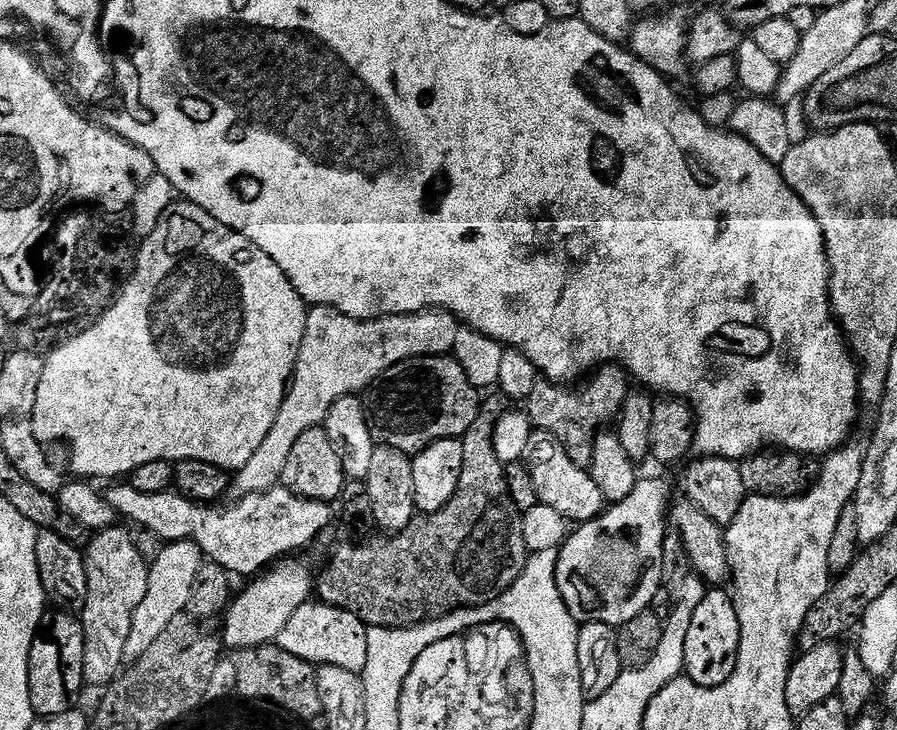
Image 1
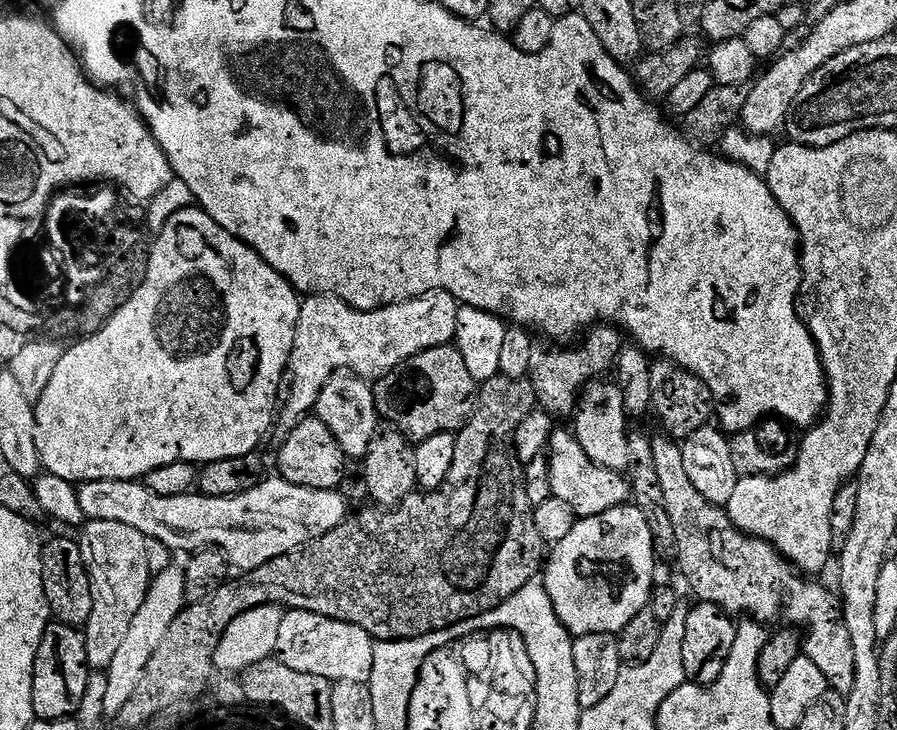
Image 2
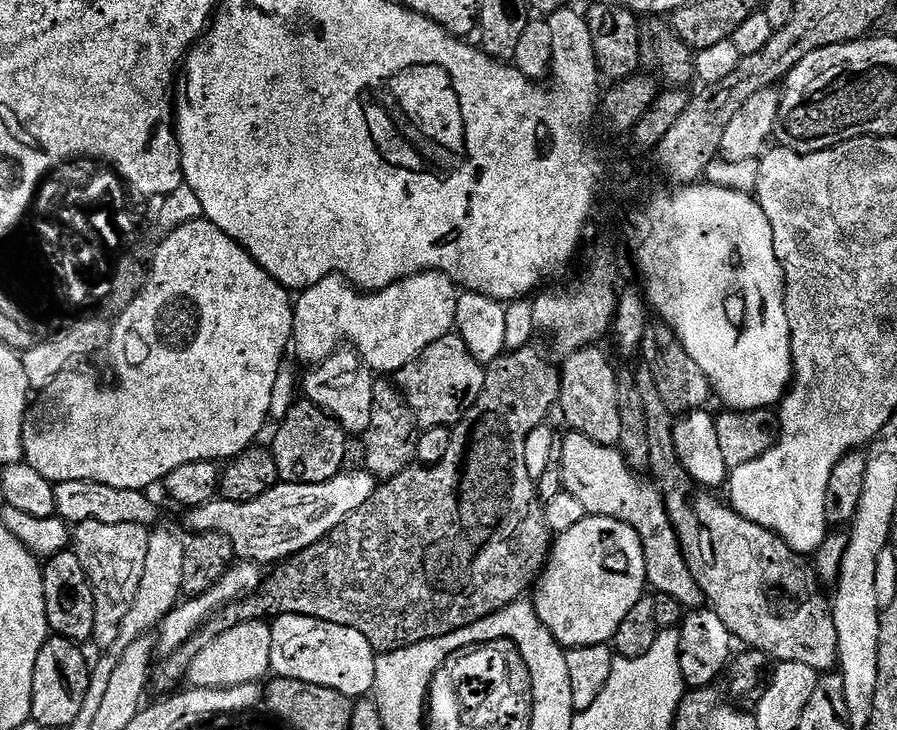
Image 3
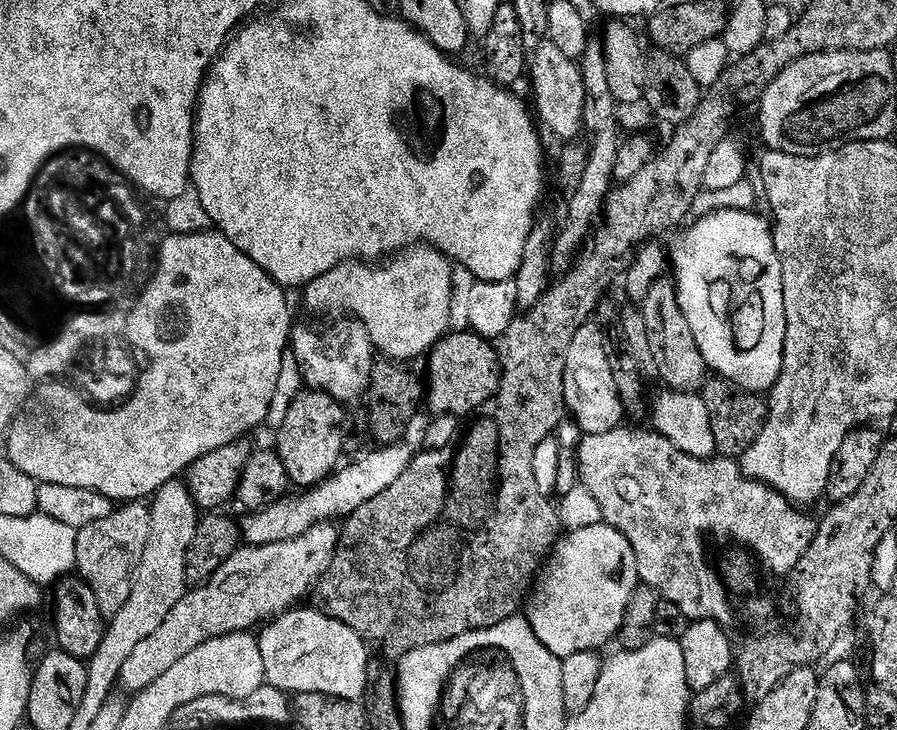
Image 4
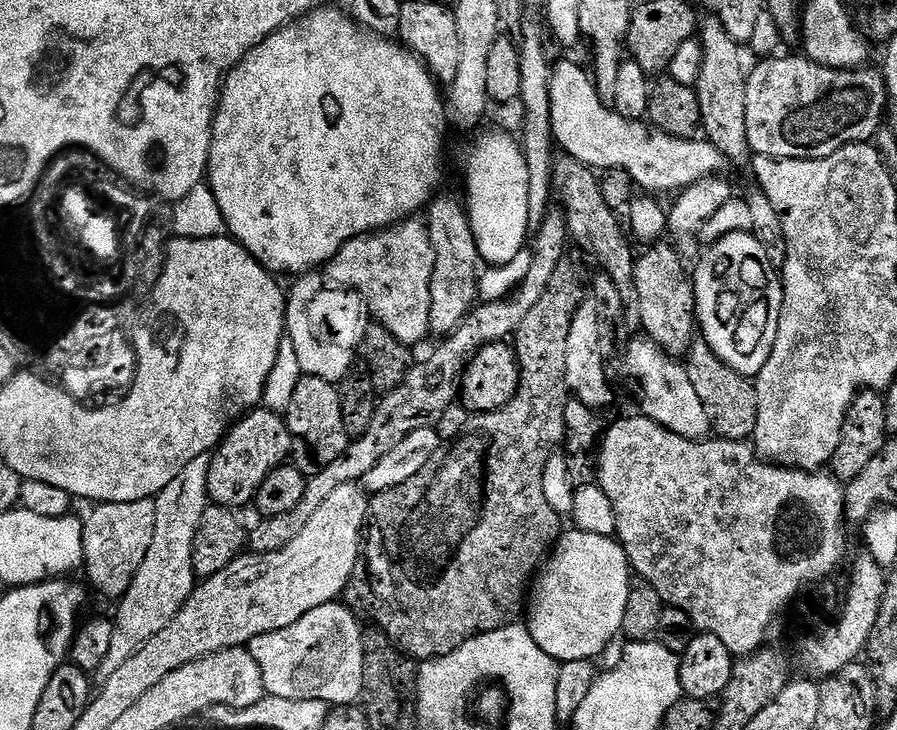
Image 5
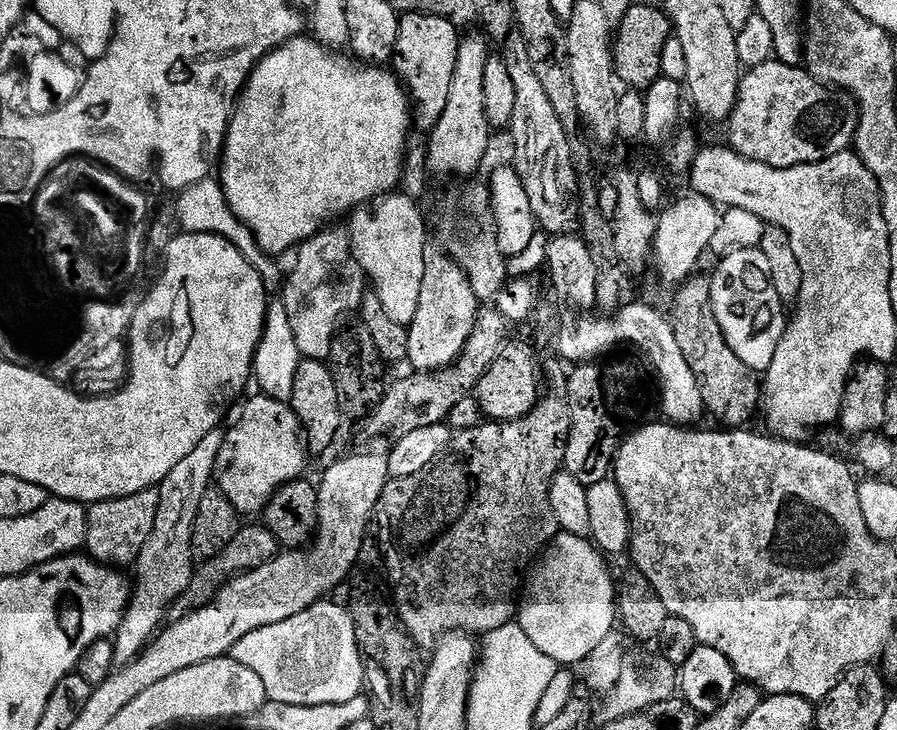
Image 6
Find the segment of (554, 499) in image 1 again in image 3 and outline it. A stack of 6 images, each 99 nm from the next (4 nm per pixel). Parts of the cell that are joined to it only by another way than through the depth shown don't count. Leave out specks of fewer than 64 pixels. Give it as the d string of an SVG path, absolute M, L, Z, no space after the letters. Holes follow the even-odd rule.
M569 431L567 435L558 444L558 467L564 491L582 502L587 515L609 516L632 527L642 542L648 584L656 587L657 593L676 599L684 610L699 609L705 603L704 594L691 576L690 566L680 550L679 538L667 516L659 487L651 479L640 481L618 447L594 442L581 432Z

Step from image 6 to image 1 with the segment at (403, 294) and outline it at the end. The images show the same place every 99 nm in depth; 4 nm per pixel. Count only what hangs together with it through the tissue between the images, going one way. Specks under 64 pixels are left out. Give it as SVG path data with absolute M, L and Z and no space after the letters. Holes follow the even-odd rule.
M313 307L306 318L306 334L298 350L296 371L292 374L288 393L285 394L282 406L278 410L278 418L274 418L274 426L270 426L270 434L266 434L262 446L254 450L250 462L246 462L246 466L242 466L235 473L230 484L231 495L234 494L233 497L239 498L259 492L269 492L277 487L280 484L282 470L286 466L286 458L290 458L290 450L294 450L294 442L298 442L298 438L302 438L306 430L321 427L328 416L330 406L334 406L338 398L363 393L383 372L407 360L419 356L449 355L454 342L458 339L458 330L461 326L461 321L451 312L443 310L416 312L412 316L383 316L380 320L355 320L336 308Z

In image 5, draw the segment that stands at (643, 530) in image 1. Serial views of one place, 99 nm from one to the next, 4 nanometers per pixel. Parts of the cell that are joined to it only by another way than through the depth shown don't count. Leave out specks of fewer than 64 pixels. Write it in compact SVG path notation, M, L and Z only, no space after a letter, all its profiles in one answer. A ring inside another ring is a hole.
M579 530L565 531L556 541L550 555L545 559L538 572L540 588L533 587L530 592L530 603L526 608L526 627L529 634L560 664L578 662L579 660L597 659L596 655L617 635L621 635L626 614L626 598L630 590L634 573L629 565L619 539L602 534L590 534Z

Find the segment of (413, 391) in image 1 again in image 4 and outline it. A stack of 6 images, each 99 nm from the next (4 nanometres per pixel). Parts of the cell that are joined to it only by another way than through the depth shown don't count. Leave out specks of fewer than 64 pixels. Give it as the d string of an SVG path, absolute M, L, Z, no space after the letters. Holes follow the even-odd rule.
M471 330L456 331L449 331L426 357L426 407L436 416L468 418L500 391L500 356L493 341Z

